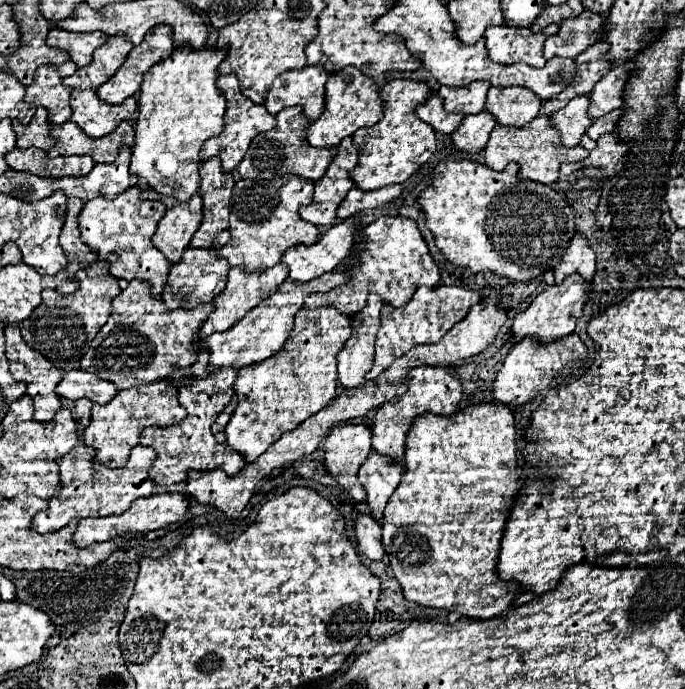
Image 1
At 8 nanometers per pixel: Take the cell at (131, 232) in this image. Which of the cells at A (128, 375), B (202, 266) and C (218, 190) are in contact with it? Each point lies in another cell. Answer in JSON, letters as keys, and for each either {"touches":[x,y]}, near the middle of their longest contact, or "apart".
{"A":{"touches":[149,282]},"B":{"touches":[166,279]},"C":"apart"}

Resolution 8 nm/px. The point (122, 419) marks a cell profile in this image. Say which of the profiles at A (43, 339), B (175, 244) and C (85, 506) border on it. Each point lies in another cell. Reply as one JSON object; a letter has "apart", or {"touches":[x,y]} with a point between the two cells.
{"A":"apart","B":"apart","C":{"touches":[106,462]}}

